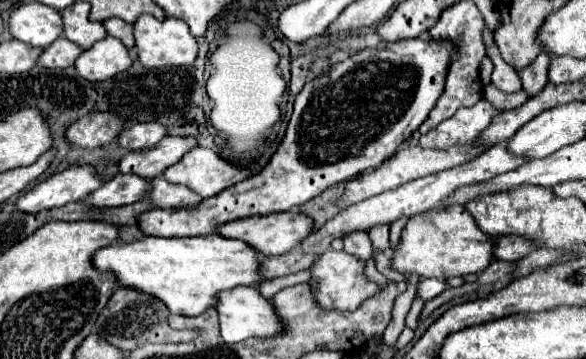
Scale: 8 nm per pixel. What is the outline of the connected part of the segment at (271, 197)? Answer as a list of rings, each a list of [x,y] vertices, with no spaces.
[[[410,38],[400,42],[382,42],[378,48],[366,48],[354,56],[338,62],[326,76],[308,80],[302,92],[294,100],[294,112],[286,128],[286,136],[270,162],[258,174],[242,180],[240,184],[226,188],[224,192],[202,200],[192,208],[154,208],[140,216],[140,228],[148,236],[210,236],[216,234],[220,224],[248,218],[266,216],[274,212],[286,212],[294,206],[302,206],[326,188],[352,180],[368,168],[380,166],[388,160],[398,146],[418,130],[428,118],[428,112],[436,106],[436,100],[444,90],[444,76],[448,72],[448,60],[452,60],[452,44],[448,40],[422,40]]]

